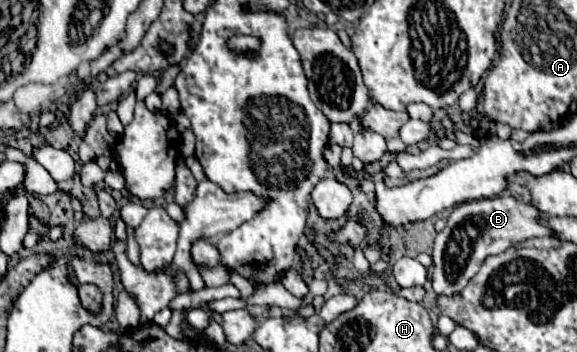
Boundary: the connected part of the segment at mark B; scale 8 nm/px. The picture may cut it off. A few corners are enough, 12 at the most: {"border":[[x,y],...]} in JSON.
{"border":[[512,196],[458,204],[434,240],[432,288],[456,296],[486,256],[550,234]]}

